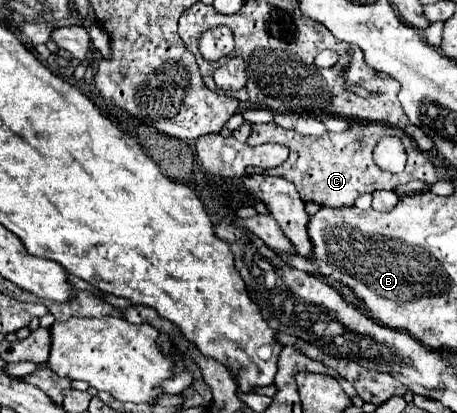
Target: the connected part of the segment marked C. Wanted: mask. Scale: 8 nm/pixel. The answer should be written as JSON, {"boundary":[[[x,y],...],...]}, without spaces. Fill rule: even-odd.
{"boundary":[[[266,123],[266,125],[252,125],[252,133],[246,141],[250,147],[262,145],[262,143],[280,143],[290,149],[290,157],[274,169],[248,169],[248,175],[254,173],[268,173],[282,177],[290,183],[294,183],[296,191],[300,193],[302,201],[314,201],[324,207],[340,207],[340,205],[354,205],[356,197],[362,193],[374,193],[378,189],[394,189],[400,183],[408,183],[414,179],[424,181],[426,185],[432,185],[438,181],[434,165],[428,161],[424,153],[418,151],[416,143],[400,129],[382,125],[382,123],[350,123],[350,129],[344,133],[326,133],[322,137],[302,137],[296,131],[288,131],[278,127],[276,123]],[[386,135],[398,135],[400,139],[406,139],[406,155],[408,163],[406,169],[398,175],[388,173],[380,169],[374,159],[372,151],[378,145],[378,141]]]}

